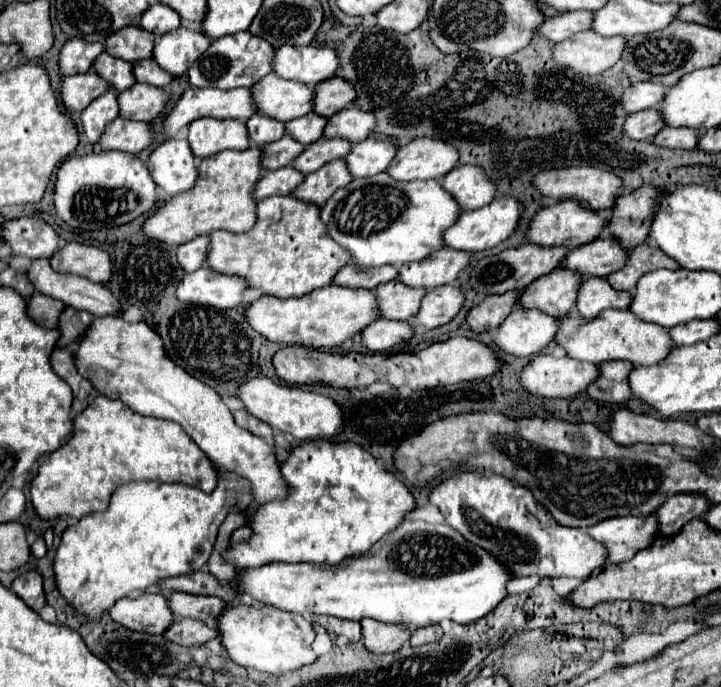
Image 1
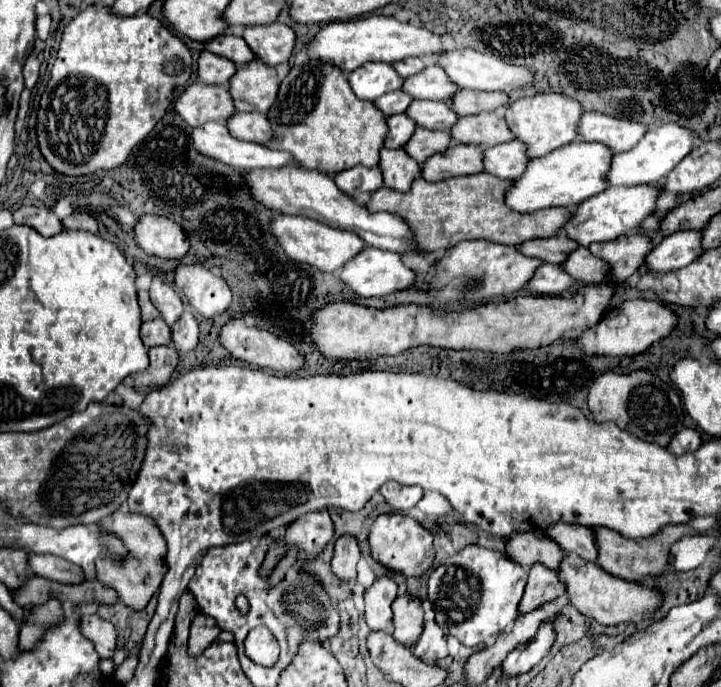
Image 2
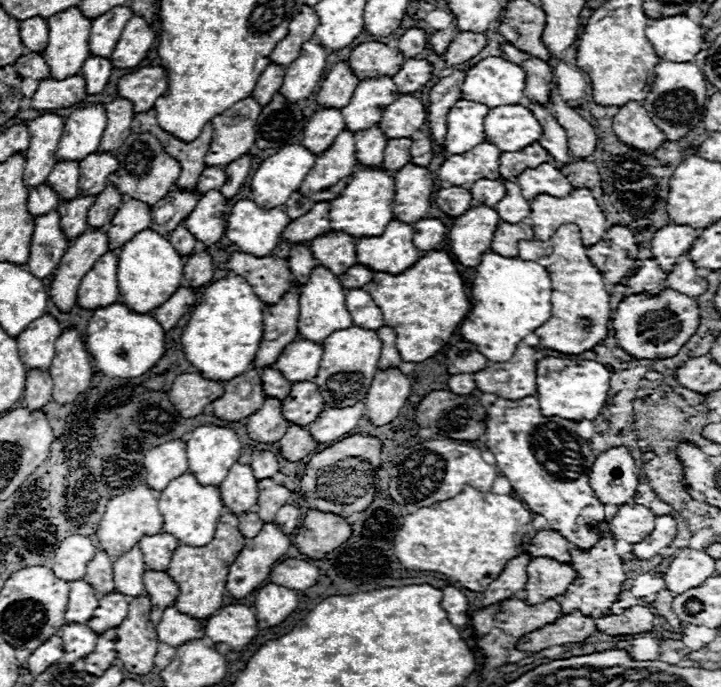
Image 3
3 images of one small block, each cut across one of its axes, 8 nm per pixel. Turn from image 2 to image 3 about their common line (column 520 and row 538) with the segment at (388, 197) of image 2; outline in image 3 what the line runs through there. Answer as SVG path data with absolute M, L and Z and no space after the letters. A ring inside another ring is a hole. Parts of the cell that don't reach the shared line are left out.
M224 514L220 518L216 536L210 544L206 544L202 548L178 546L176 552L172 554L172 560L170 560L170 566L168 566L168 576L180 588L180 594L174 602L174 608L184 612L184 614L190 614L196 620L206 620L208 614L214 614L222 606L228 568L236 560L236 556L242 548L244 548L244 536L238 530L236 514ZM228 522L230 522L230 528L226 526Z

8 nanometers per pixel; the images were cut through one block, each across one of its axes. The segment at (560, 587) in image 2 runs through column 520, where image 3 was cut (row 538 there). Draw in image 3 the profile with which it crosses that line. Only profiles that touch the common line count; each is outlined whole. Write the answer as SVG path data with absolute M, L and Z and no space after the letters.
M596 524L596 530L602 534L602 538L588 550L572 548L572 566L576 568L576 580L568 586L564 596L558 596L556 600L562 606L562 612L568 614L570 610L580 610L584 614L592 614L594 608L610 610L610 604L618 600L618 594L622 592L624 582L624 570L622 570L622 558L614 550L614 538L608 530L608 524Z

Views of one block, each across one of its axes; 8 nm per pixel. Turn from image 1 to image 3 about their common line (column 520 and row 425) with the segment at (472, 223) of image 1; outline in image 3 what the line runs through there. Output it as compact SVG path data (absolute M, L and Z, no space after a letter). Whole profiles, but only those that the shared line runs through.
M198 426L186 440L188 472L200 480L200 484L218 486L232 464L236 464L240 452L240 438L230 428Z

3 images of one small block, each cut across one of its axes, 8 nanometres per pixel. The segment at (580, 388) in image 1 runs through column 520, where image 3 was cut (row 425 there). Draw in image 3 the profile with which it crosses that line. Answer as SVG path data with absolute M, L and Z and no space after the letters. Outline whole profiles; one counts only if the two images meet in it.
M398 368L378 370L364 398L366 418L374 426L390 424L410 396L410 380Z

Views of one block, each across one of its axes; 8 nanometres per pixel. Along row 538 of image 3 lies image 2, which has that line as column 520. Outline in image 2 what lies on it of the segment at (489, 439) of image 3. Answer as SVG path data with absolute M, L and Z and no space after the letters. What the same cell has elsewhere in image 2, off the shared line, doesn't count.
M470 546L432 570L428 578L428 598L436 614L440 614L440 608L452 608L452 602L456 600L456 624L440 626L460 644L474 648L500 634L518 618L518 602L522 598L526 578L528 568L514 564L502 552Z

